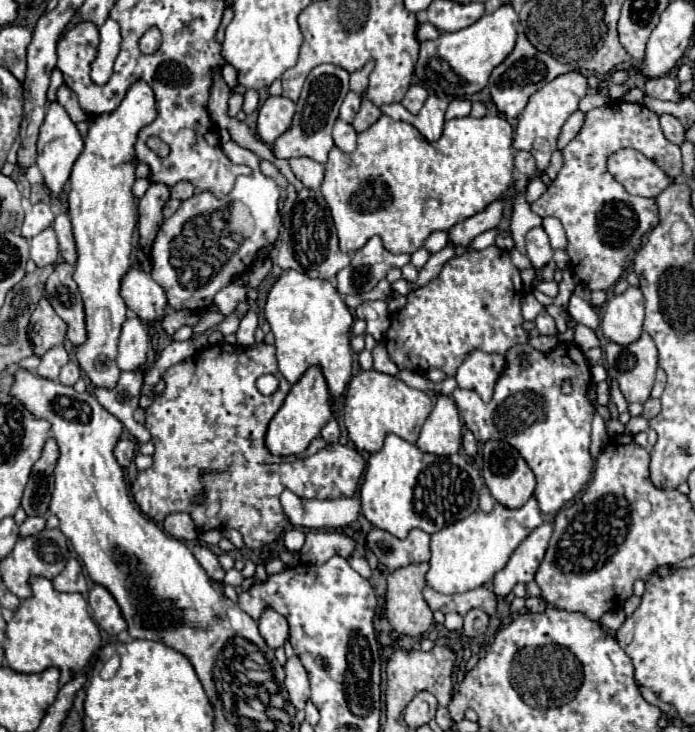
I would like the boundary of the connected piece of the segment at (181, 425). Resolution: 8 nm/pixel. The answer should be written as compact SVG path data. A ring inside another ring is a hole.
M228 343L212 345L206 351L202 351L194 363L192 357L172 365L164 373L166 391L154 399L154 403L146 409L146 423L144 427L150 429L152 443L156 447L154 451L154 465L150 469L138 471L138 477L132 483L132 495L138 507L144 515L148 515L158 525L170 515L178 511L188 511L198 527L198 531L212 531L212 529L236 529L242 533L244 543L248 549L262 549L264 545L274 543L290 525L286 519L286 513L280 503L280 495L284 489L290 489L300 499L338 499L338 497L354 497L356 487L362 479L366 461L362 455L346 445L328 445L320 449L318 453L296 459L296 461L282 461L272 459L264 437L270 419L276 415L276 411L282 407L290 383L284 379L284 375L278 371L274 345L260 343L260 357L256 359L258 351L252 349L240 349L232 347ZM258 373L272 373L280 379L280 389L266 397L256 389ZM202 471L210 471L208 481L202 481ZM200 491L206 493L206 501L202 505L192 505L194 495Z

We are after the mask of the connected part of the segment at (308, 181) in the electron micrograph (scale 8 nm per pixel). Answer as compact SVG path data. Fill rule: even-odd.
M294 157L288 159L288 165L296 179L304 183L306 189L320 189L320 183L324 179L324 165L318 161L312 161L310 157Z

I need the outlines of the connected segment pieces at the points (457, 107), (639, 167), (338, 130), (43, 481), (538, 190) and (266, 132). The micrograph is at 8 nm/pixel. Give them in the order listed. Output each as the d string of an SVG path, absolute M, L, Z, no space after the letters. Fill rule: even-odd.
M452 99L448 109L446 109L446 119L456 119L456 117L466 117L470 115L470 101L468 99Z
M620 149L618 153L610 155L608 171L632 195L656 197L672 183L672 179L666 177L650 159L634 149Z
M338 119L332 131L332 137L334 137L334 145L344 153L350 153L356 149L356 131L352 129L350 123L344 123Z
M50 437L42 449L42 457L34 463L30 481L24 489L22 507L26 515L46 515L48 503L54 491L54 467L60 457L60 449L56 445L56 439Z
M532 177L530 183L528 183L528 189L526 189L526 199L528 199L528 203L534 203L544 191L546 191L546 185L542 183L542 179L540 179L540 177Z
M268 97L266 103L258 111L258 135L264 143L272 145L280 133L288 131L288 125L292 125L294 115L294 103L286 97Z

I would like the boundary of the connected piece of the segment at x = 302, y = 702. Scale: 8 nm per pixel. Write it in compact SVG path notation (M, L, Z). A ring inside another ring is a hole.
M298 657L288 659L284 669L286 669L286 689L290 695L290 703L298 711L302 711L306 707L306 701L310 699L310 683L308 683L306 669L302 667Z

